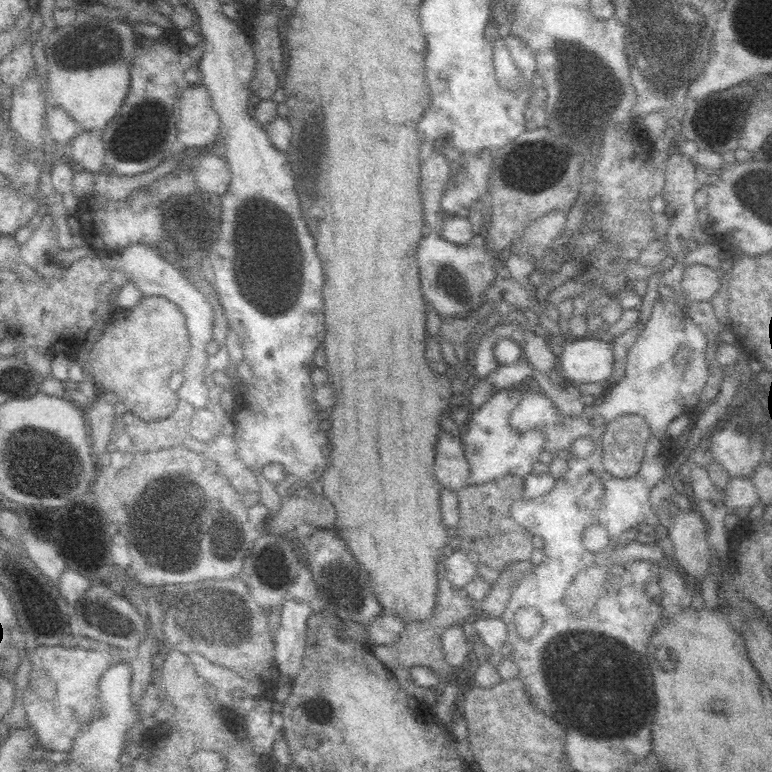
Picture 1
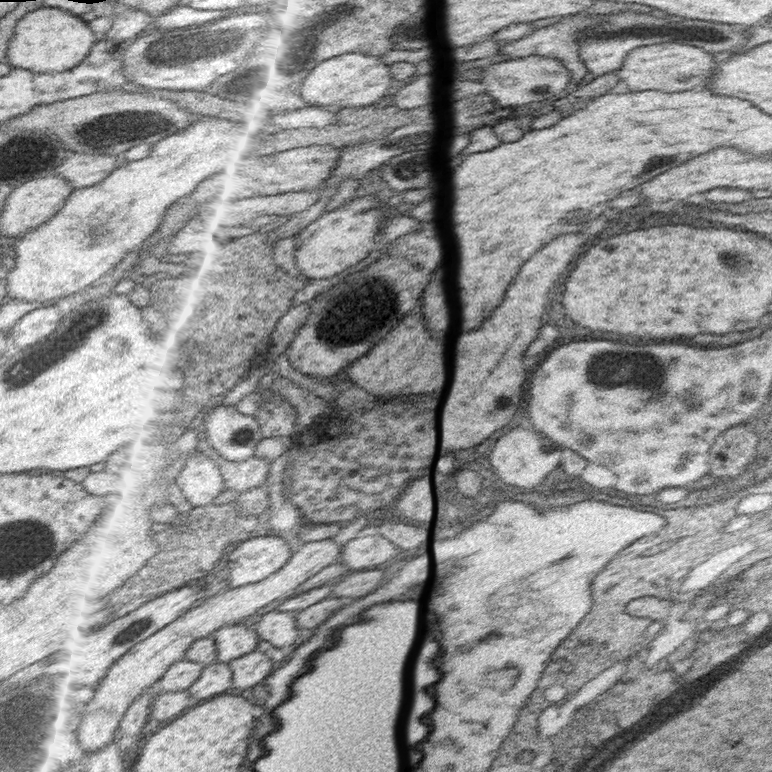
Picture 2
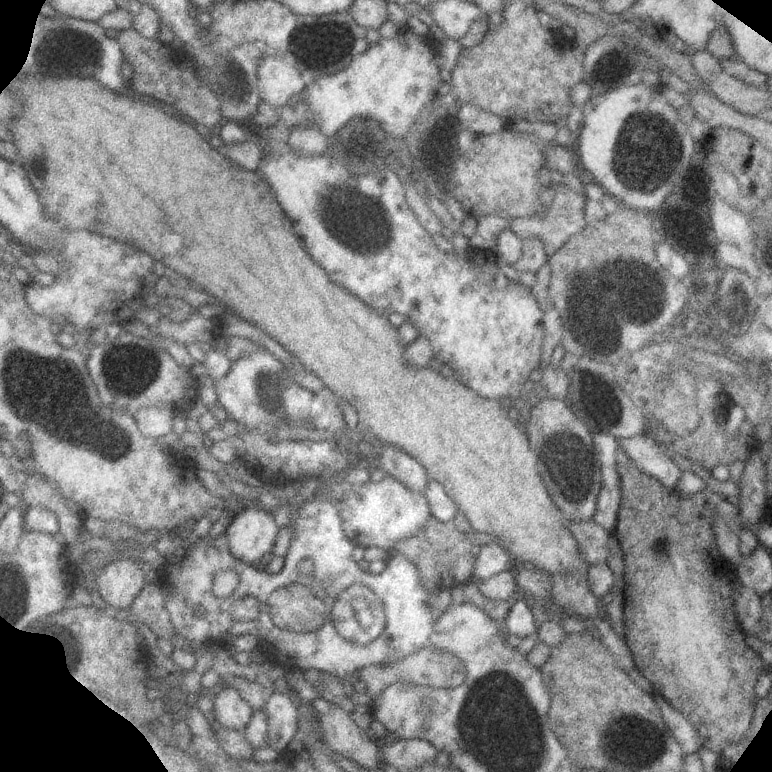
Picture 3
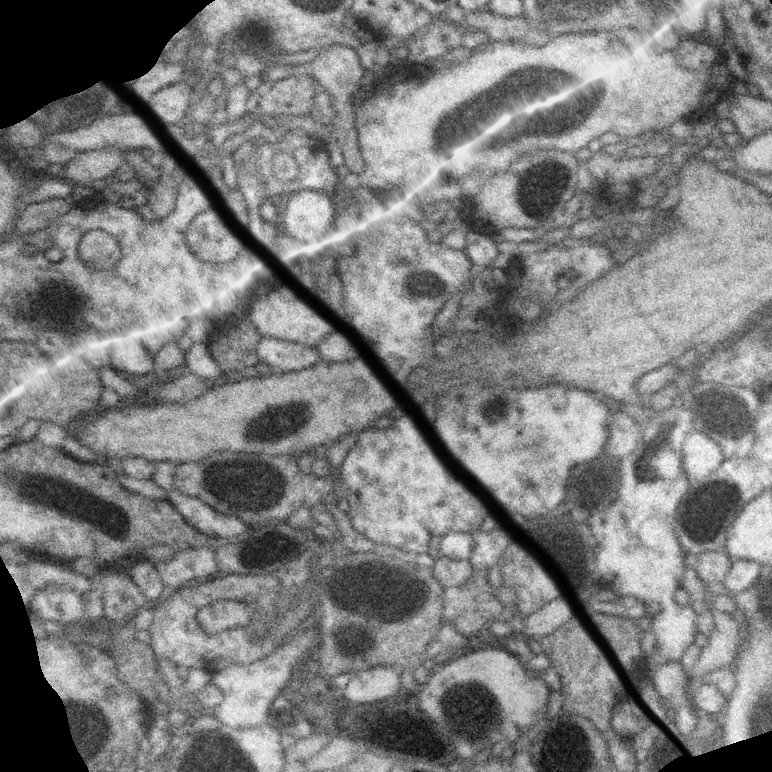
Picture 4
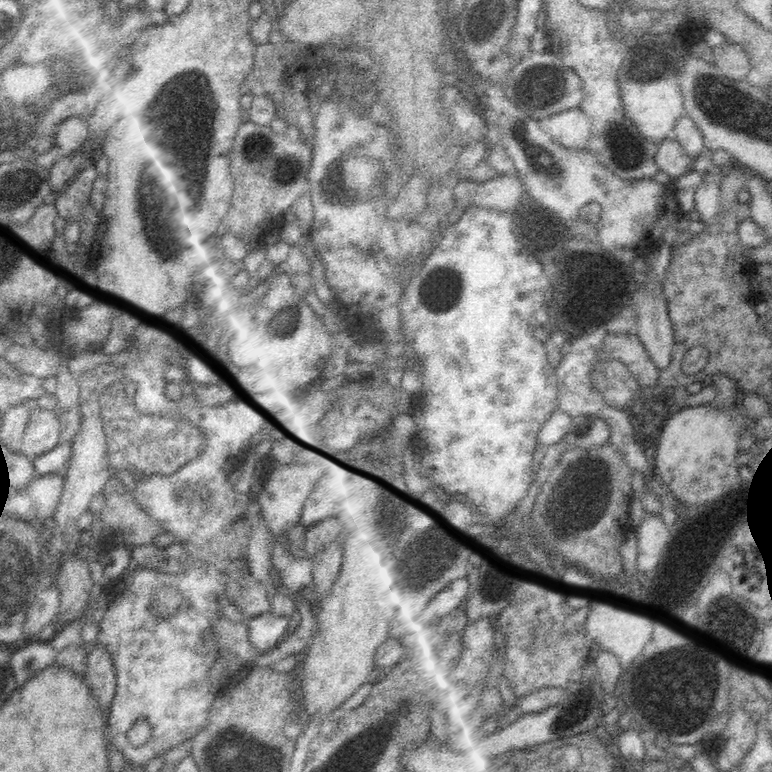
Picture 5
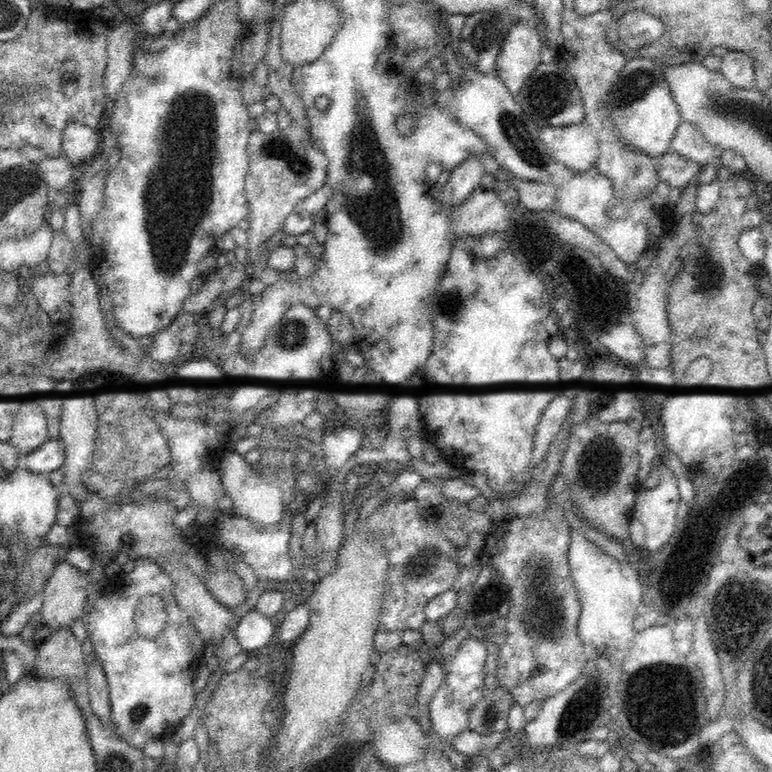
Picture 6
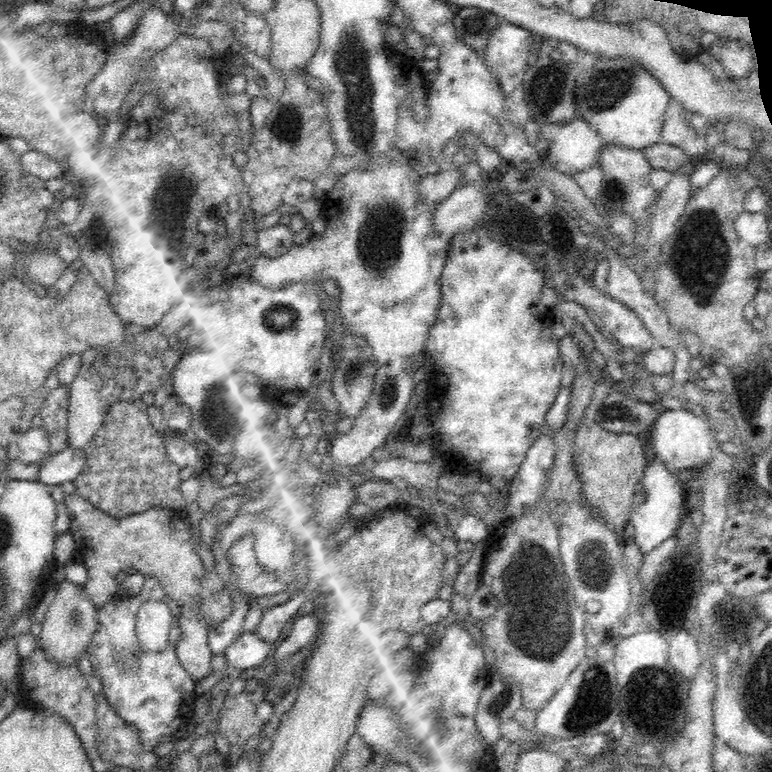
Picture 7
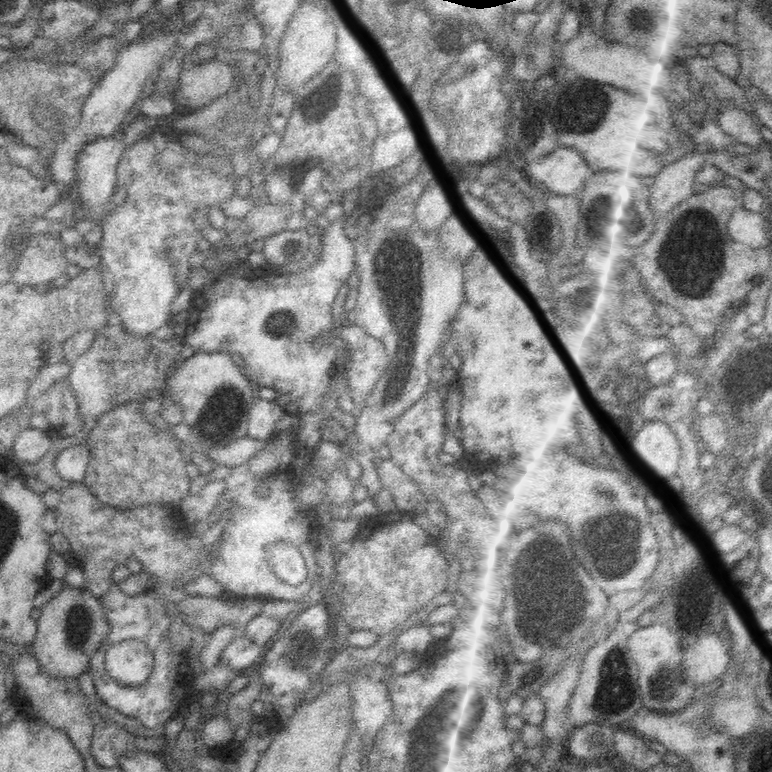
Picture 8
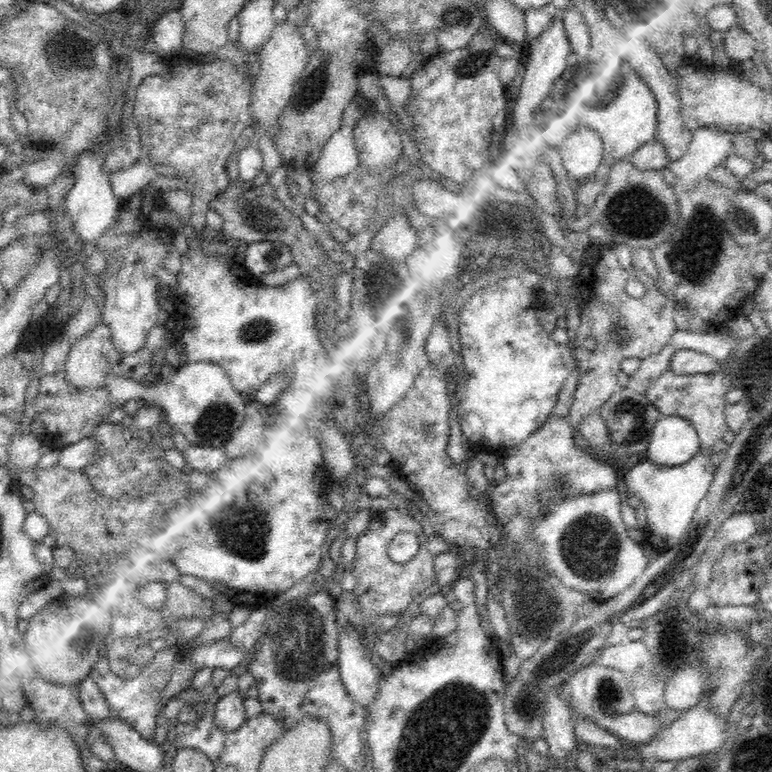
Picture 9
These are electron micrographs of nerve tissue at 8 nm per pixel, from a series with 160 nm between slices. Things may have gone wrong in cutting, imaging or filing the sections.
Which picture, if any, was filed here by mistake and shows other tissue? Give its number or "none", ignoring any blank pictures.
2

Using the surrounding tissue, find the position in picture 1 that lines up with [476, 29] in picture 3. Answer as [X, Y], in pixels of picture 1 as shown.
[42, 253]

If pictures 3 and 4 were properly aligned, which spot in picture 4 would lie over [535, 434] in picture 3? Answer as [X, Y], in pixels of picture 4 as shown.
[288, 473]

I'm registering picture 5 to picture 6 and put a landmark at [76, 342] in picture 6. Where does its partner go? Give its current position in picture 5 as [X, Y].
[87, 313]

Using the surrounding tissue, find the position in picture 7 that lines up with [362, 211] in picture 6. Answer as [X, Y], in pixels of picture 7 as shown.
[359, 195]

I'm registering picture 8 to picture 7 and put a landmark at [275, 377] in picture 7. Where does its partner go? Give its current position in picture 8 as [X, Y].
[283, 383]

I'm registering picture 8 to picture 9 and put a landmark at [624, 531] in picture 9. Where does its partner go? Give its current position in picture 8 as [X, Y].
[643, 516]

